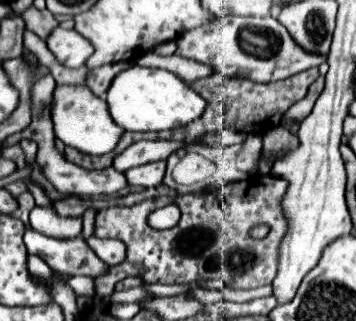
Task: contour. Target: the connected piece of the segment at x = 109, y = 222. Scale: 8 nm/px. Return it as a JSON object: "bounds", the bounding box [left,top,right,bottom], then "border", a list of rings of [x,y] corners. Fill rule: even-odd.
{"bounds":[94,175,288,303],"border":[[[252,175],[244,181],[232,183],[224,189],[214,189],[208,193],[192,193],[192,195],[176,195],[176,197],[154,197],[132,207],[104,207],[96,215],[94,235],[96,237],[112,237],[126,243],[126,261],[120,265],[109,267],[106,274],[94,279],[96,303],[110,303],[110,295],[114,293],[115,285],[124,277],[138,275],[146,279],[144,283],[194,283],[200,279],[222,279],[226,287],[232,289],[252,289],[260,285],[270,285],[276,275],[276,249],[280,245],[280,237],[284,237],[286,221],[280,213],[280,197],[286,193],[288,183],[276,175]],[[176,203],[182,211],[182,217],[176,227],[156,231],[146,223],[146,217],[164,205]],[[258,223],[266,223],[270,233],[266,239],[256,241],[250,237],[250,229]]]}

